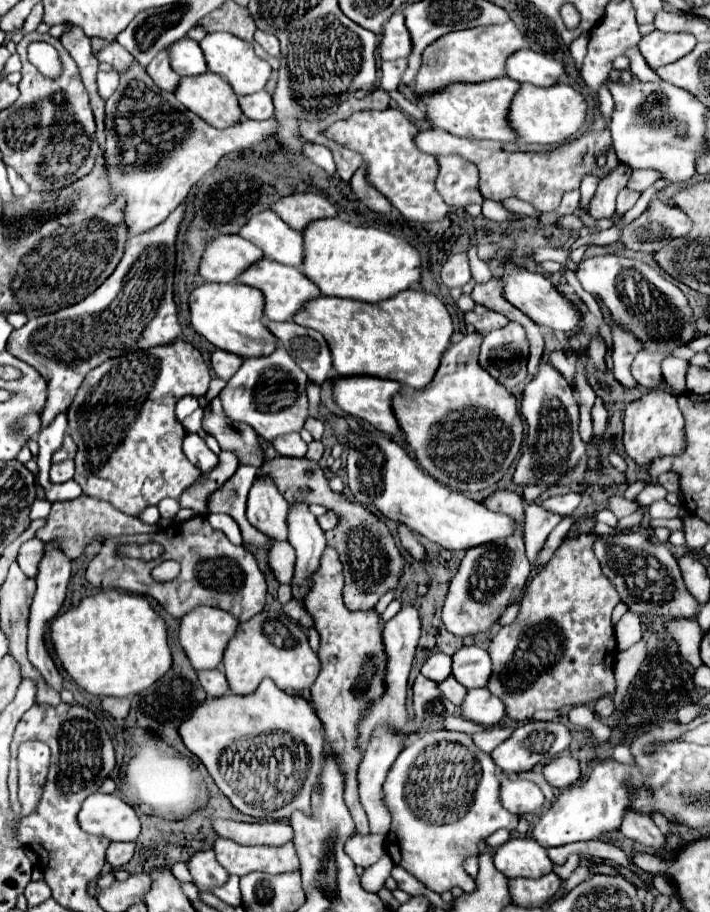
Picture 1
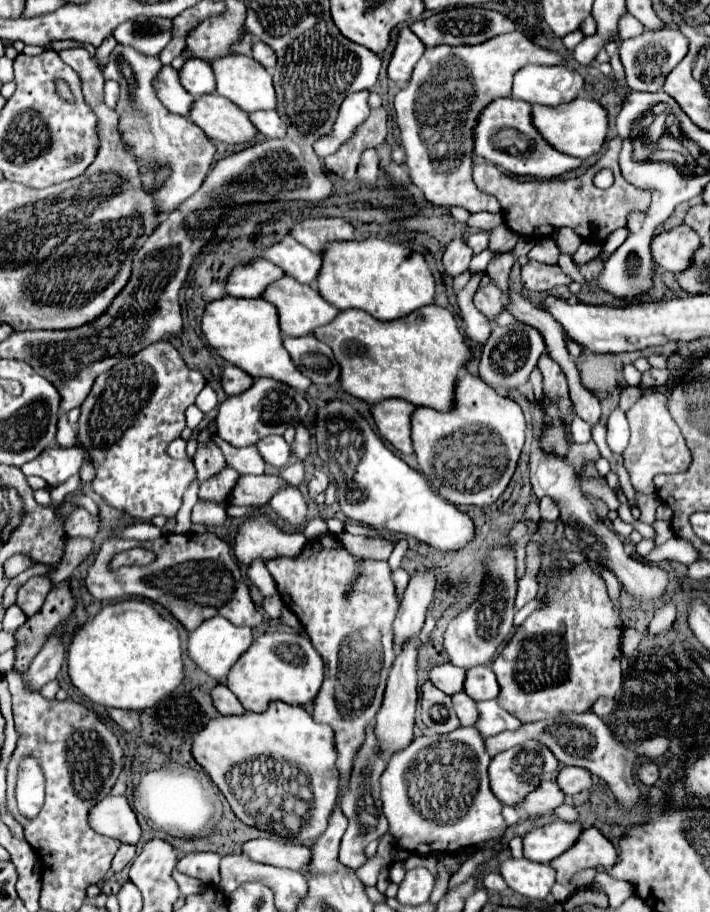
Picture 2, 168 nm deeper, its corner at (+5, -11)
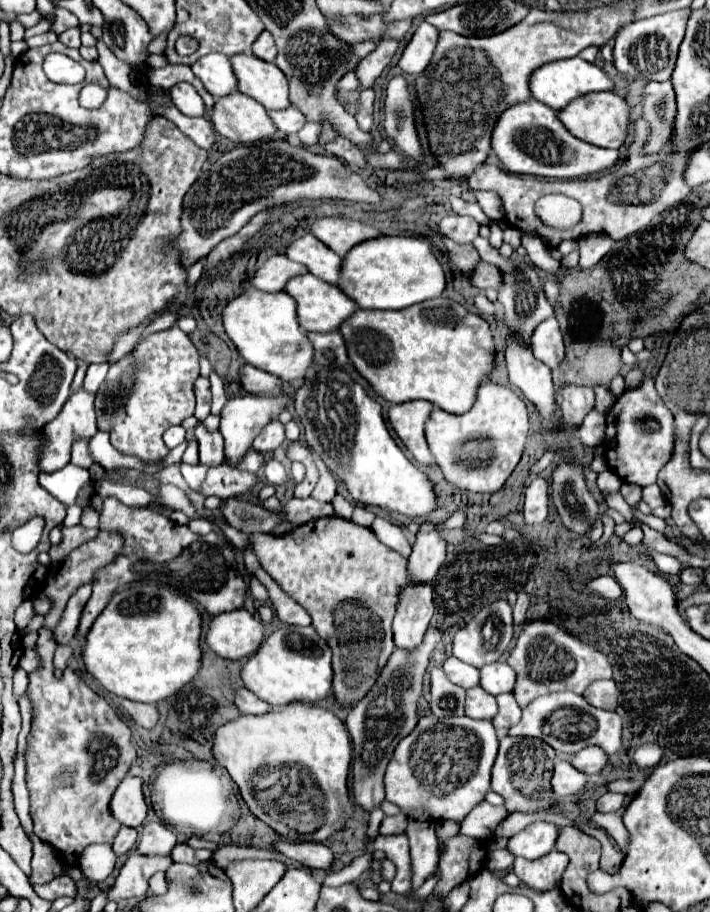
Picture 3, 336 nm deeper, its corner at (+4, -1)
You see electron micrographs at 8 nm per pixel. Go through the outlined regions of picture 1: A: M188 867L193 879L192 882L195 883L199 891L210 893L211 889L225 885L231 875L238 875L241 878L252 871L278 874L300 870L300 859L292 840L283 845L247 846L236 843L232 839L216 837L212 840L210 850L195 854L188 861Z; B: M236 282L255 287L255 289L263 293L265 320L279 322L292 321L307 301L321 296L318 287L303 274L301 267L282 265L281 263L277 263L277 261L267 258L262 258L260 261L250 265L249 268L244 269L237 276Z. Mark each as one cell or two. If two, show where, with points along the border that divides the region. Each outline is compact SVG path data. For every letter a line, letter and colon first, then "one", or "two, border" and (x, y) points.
A: two, border (211, 849), (216, 860), (230, 875)
B: one

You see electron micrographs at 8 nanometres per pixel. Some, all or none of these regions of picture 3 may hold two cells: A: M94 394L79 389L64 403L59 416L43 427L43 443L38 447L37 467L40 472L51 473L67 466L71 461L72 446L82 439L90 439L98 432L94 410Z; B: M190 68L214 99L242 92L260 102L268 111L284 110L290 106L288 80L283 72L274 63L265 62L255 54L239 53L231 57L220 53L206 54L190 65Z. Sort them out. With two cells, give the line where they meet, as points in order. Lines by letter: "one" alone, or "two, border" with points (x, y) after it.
A: one
B: two, border (230, 57), (229, 63), (235, 76), (235, 84), (238, 91)

